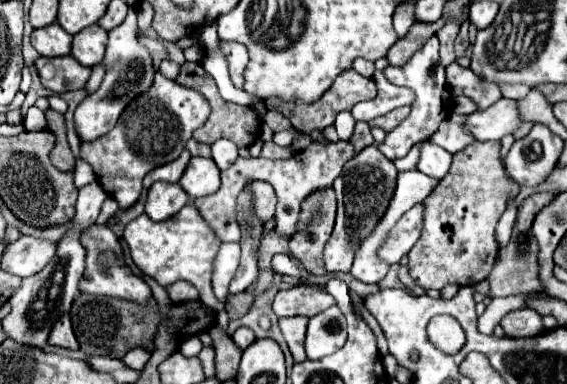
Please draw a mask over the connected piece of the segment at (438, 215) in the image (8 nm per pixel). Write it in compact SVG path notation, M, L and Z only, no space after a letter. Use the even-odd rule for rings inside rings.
M501 141L471 143L453 155L449 173L425 199L423 231L419 241L407 253L409 275L423 289L443 289L445 285L475 285L493 269L499 245L495 241L495 225L509 199L519 195L519 185L509 181L501 157Z

